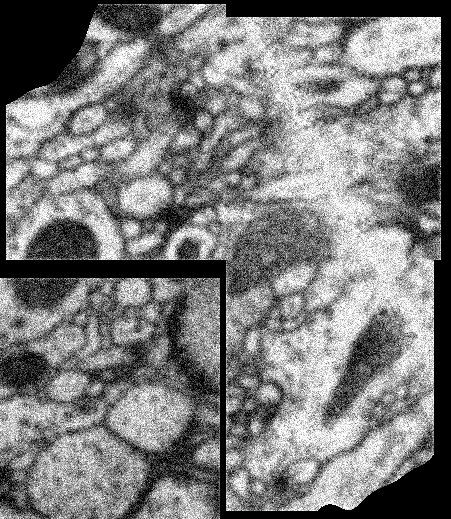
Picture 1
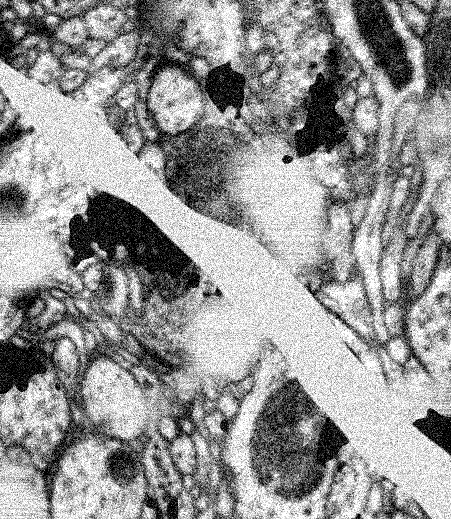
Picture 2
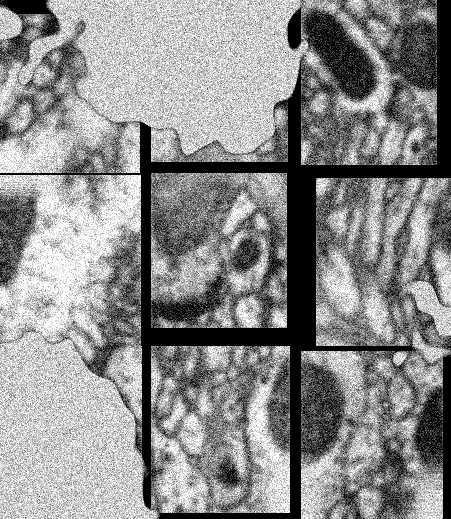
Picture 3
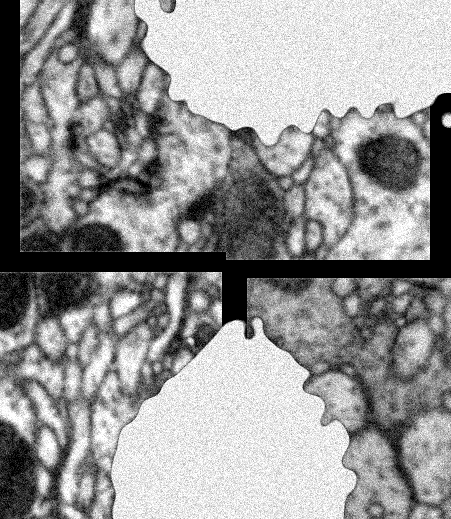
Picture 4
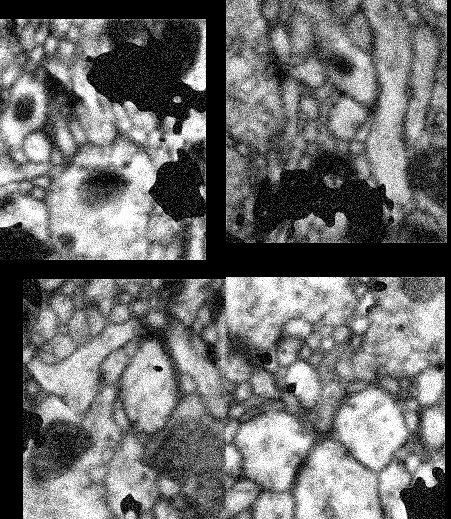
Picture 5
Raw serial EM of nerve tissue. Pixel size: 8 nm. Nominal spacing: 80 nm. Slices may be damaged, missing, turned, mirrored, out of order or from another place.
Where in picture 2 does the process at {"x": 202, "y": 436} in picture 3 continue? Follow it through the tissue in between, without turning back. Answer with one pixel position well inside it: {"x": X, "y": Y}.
{"x": 182, "y": 450}

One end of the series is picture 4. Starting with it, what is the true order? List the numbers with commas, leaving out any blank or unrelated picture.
4, 5, 1, 3, 2

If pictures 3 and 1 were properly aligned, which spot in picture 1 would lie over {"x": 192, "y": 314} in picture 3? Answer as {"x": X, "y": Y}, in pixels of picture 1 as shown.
{"x": 169, "y": 337}

